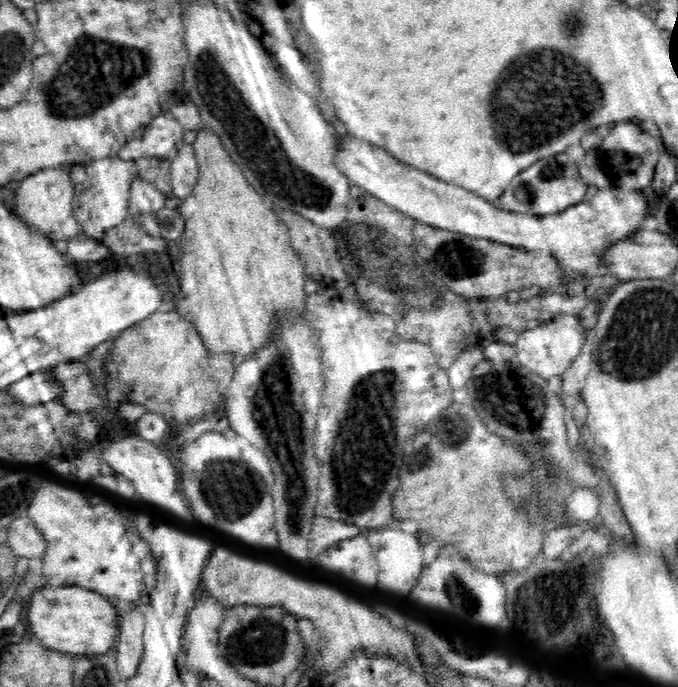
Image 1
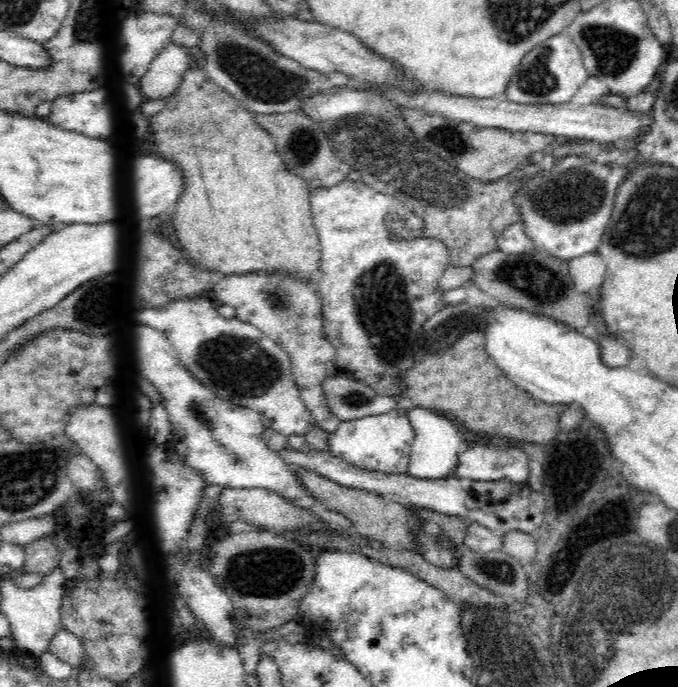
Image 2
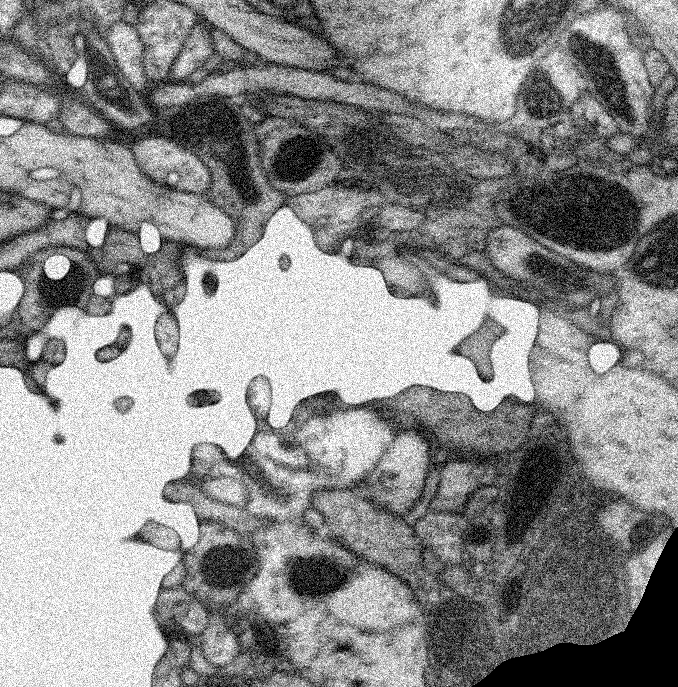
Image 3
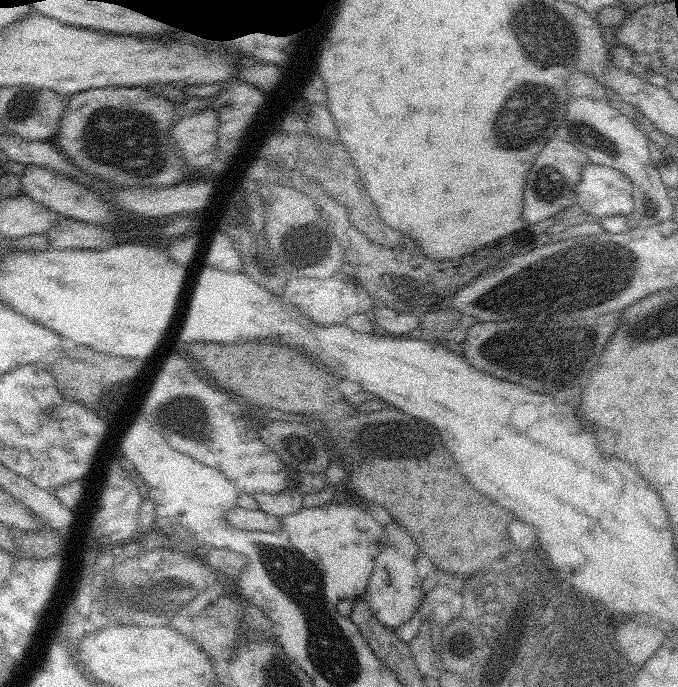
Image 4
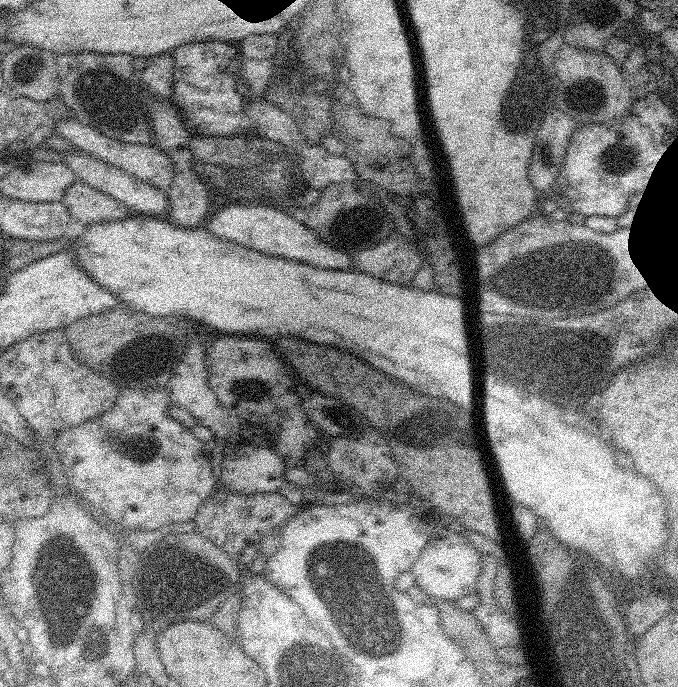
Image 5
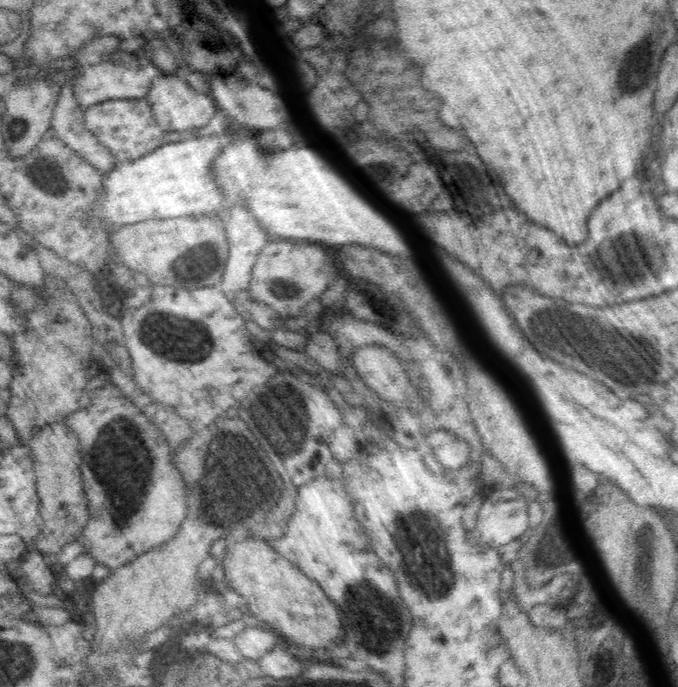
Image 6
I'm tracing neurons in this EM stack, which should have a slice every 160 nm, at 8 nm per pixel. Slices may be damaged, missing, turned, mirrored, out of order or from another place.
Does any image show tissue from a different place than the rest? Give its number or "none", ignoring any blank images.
none

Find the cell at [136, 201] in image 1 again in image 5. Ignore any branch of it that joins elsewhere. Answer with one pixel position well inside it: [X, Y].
[159, 76]

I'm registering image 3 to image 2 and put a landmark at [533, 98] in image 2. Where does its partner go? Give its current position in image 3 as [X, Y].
[533, 112]

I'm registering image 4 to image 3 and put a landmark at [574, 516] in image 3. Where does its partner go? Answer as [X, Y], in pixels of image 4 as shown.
[575, 635]

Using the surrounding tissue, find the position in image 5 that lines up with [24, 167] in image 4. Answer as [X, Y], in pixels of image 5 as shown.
[39, 131]

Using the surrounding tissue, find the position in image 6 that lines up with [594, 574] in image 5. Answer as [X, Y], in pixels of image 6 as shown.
[659, 543]

